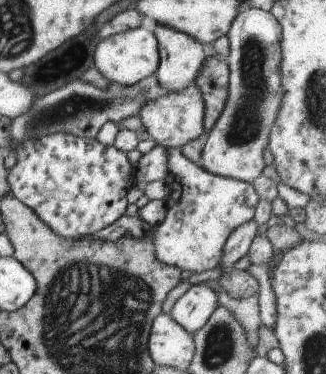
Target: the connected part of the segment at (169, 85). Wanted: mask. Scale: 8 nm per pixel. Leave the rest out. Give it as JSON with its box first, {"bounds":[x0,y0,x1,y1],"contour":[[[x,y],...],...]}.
{"bounds":[152,25,208,92],"contour":[[[156,25],[152,33],[158,44],[159,62],[154,73],[158,85],[168,92],[179,92],[187,86],[193,85],[198,71],[201,70],[202,61],[208,56],[208,49],[189,35],[182,31],[176,31],[172,27]]]}

